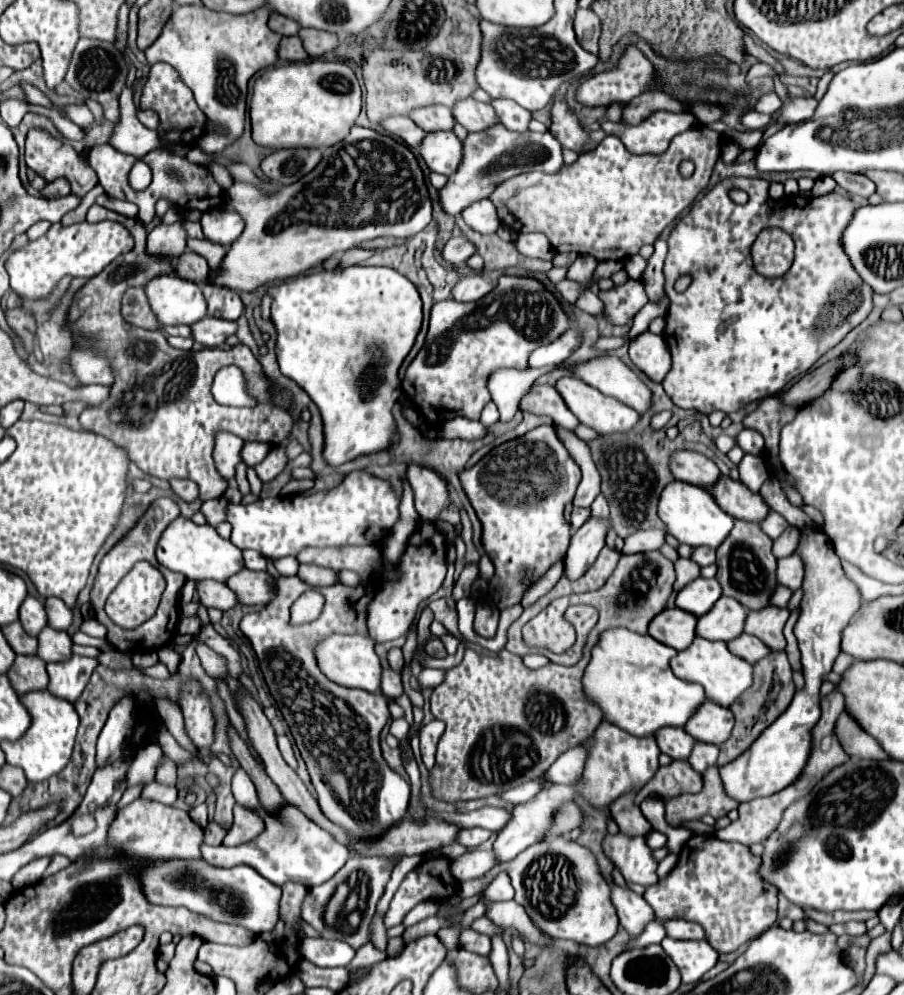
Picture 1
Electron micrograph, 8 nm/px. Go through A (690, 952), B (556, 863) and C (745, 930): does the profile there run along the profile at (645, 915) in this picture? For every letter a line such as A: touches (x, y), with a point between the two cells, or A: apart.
A: apart
B: touches (613, 903)
C: touches (650, 907)

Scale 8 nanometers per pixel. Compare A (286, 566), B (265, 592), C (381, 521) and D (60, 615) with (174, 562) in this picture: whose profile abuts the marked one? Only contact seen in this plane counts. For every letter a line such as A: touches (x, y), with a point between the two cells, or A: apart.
A: apart
B: touches (233, 574)
C: touches (234, 544)
D: apart

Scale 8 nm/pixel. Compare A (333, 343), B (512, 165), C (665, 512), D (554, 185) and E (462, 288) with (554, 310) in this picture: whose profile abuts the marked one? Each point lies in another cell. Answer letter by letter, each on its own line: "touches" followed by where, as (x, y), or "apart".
A: touches (400, 388)
B: apart
C: apart
D: apart
E: touches (473, 301)

